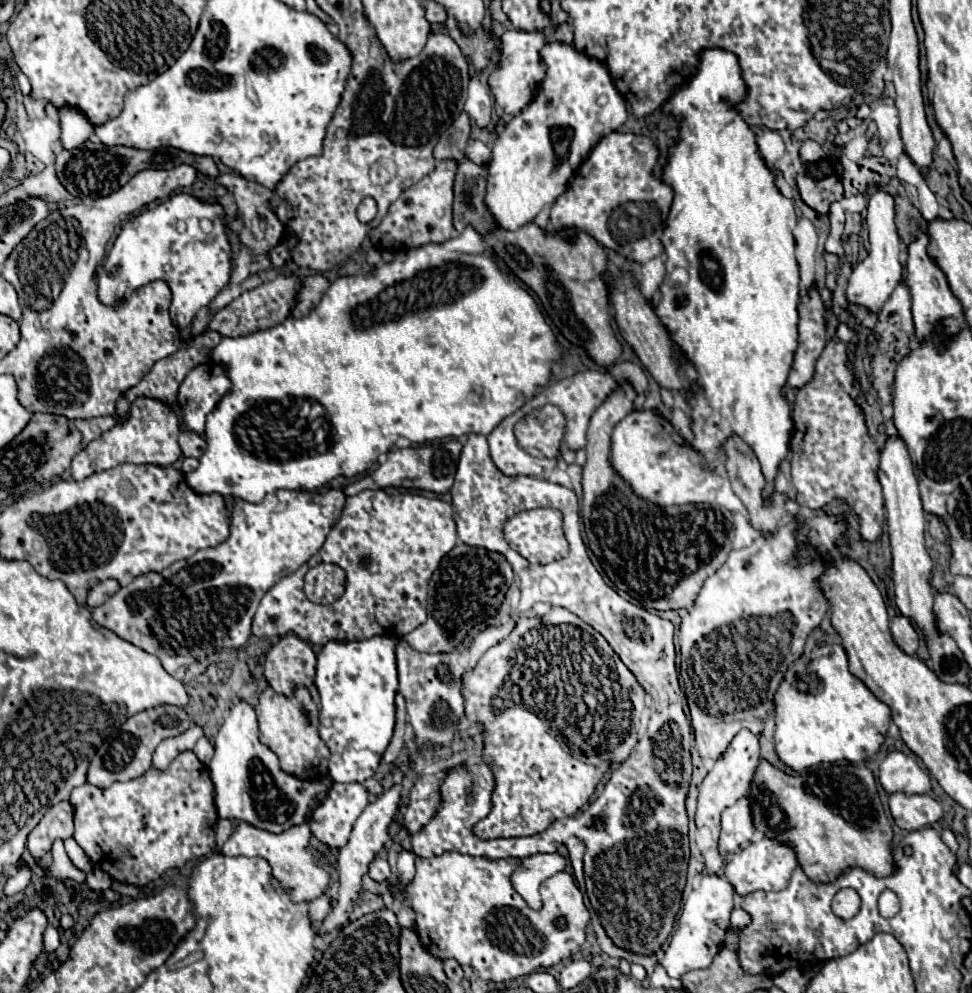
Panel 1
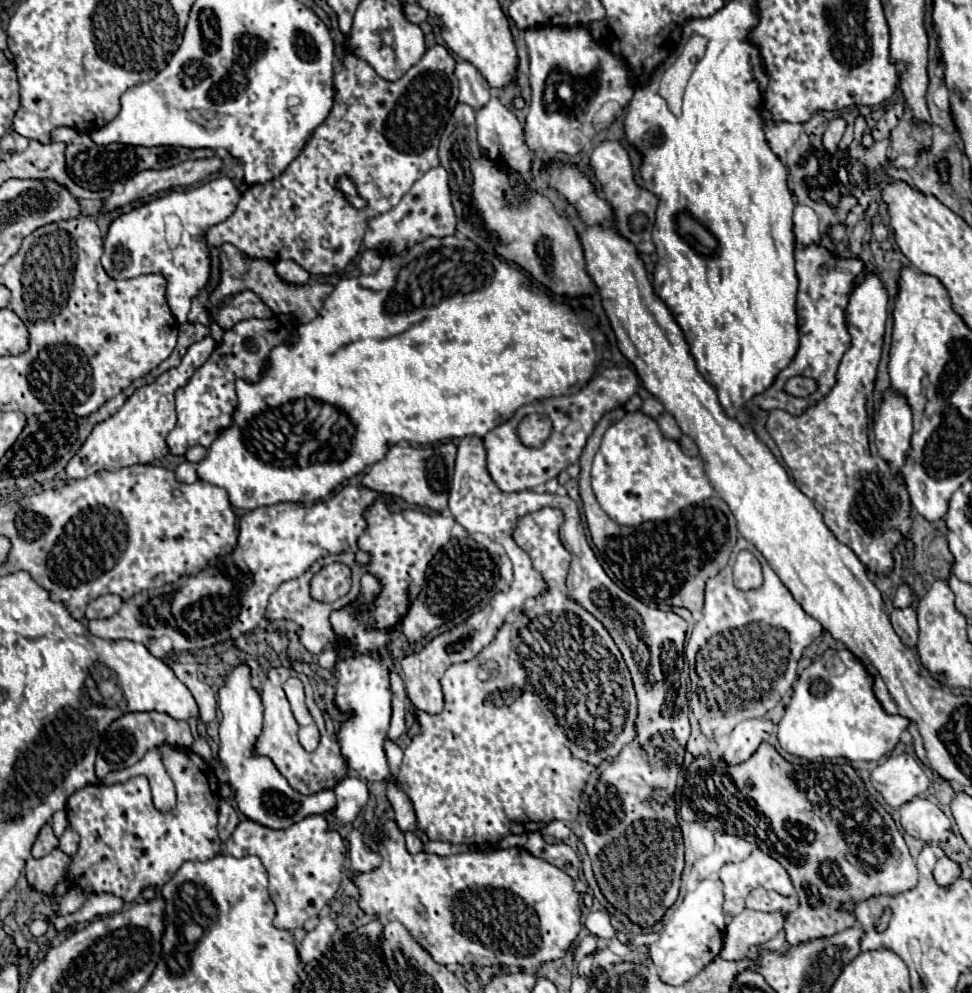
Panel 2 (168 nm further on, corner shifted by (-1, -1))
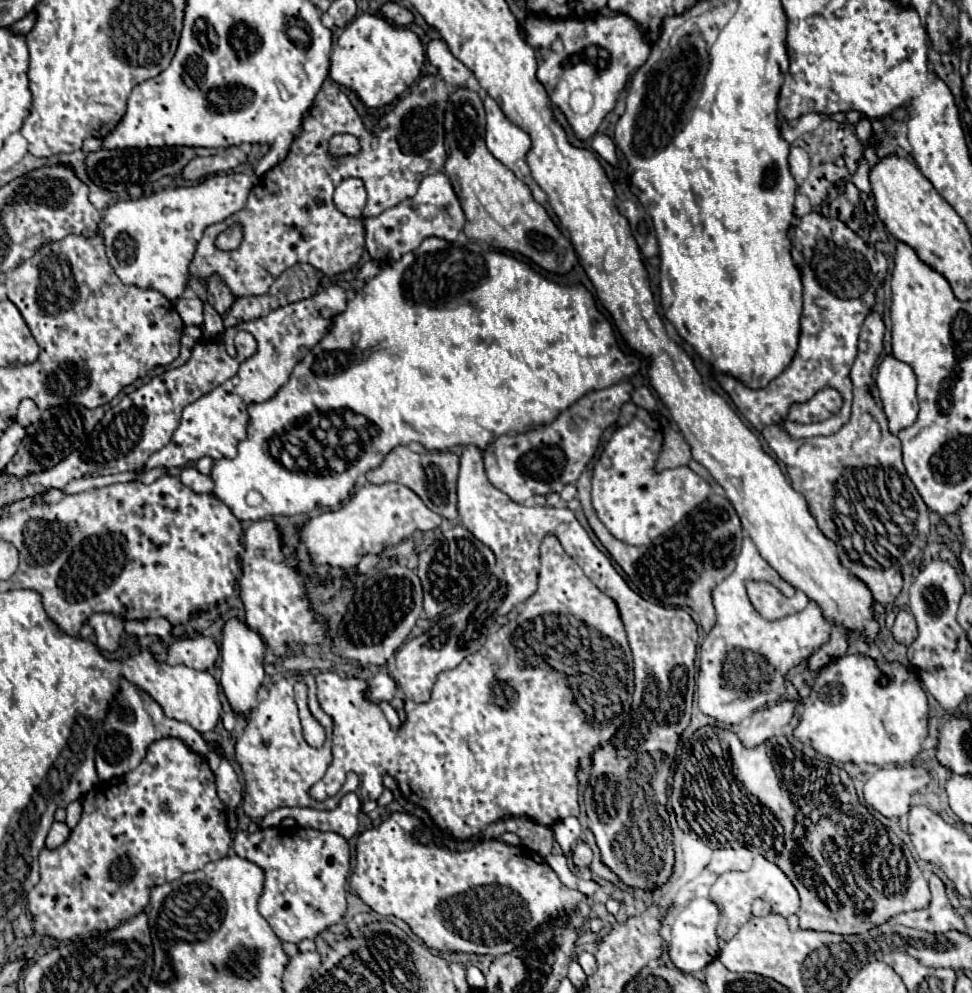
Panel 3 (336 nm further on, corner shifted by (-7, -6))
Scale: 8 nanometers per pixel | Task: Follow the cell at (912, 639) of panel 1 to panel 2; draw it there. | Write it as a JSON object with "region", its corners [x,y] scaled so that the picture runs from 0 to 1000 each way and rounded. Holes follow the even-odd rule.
{"region":[[[922,612],[916,618],[916,624],[918,624],[920,636],[926,640],[926,645],[934,653],[940,653],[944,647],[944,622],[942,622],[940,612],[930,612],[930,614]]]}

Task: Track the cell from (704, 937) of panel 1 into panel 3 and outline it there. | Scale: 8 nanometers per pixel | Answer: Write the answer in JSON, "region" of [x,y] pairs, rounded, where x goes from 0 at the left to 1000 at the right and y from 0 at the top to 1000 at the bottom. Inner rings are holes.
{"region":[[[726,903],[714,905],[708,913],[704,913],[695,921],[695,936],[691,932],[689,936],[689,948],[687,948],[687,962],[689,968],[704,980],[716,980],[722,978],[730,968],[739,962],[739,944],[737,944],[737,932],[741,925],[741,915]]]}

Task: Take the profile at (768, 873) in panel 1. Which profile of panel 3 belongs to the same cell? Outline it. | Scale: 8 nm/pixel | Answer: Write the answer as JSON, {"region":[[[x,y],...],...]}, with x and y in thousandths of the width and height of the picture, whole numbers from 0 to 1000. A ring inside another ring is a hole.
{"region":[[[775,860],[774,875],[759,879],[745,879],[739,883],[739,887],[733,891],[730,895],[730,905],[741,913],[743,921],[741,921],[741,930],[737,934],[737,942],[743,948],[753,946],[759,936],[770,927],[772,921],[772,913],[776,905],[786,905],[788,909],[794,911],[794,919],[800,919],[805,923],[813,923],[823,915],[823,905],[821,905],[821,897],[819,893],[813,889],[813,885],[802,877],[802,873],[798,873],[796,869],[792,869],[790,865],[786,865],[784,861]]]}

